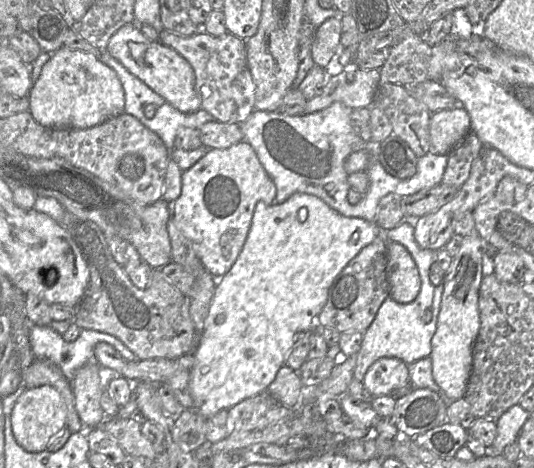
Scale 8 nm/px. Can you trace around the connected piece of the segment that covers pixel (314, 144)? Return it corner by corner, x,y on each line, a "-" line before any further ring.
334,102
320,111
295,116
279,111
254,110
247,120
240,124
244,140
253,147
259,161
276,186
274,205
285,202
295,193
306,193
322,199
343,216
375,222
378,203
384,196
390,193
400,196
413,195
442,182
448,162
446,154
436,155
428,152
418,158
415,175
406,180
388,174
378,158
373,158
372,155
365,171
369,178
369,188
359,203
349,204
347,194
350,185
344,168
345,160
351,153
368,148
368,142
362,141
356,128
351,124
352,110
341,102

